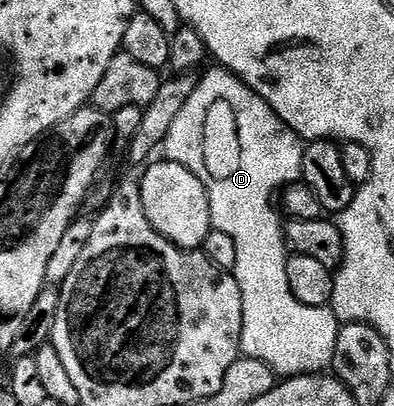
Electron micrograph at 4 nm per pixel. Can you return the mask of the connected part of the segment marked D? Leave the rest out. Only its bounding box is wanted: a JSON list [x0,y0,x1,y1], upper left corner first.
[162,68,342,376]

